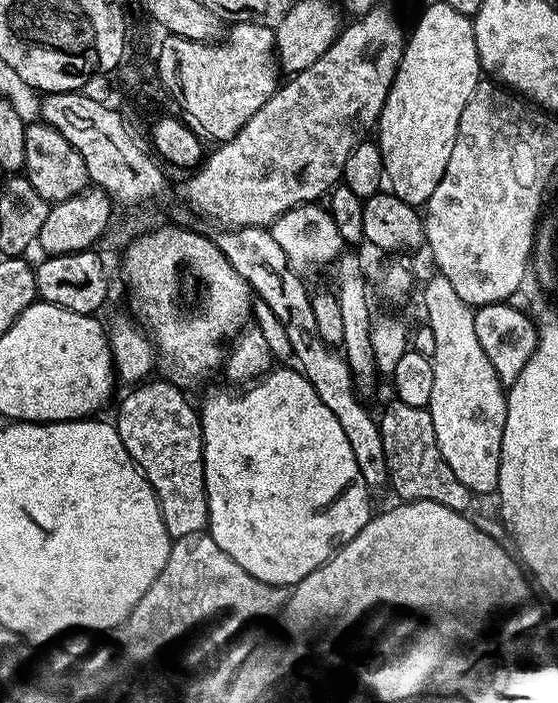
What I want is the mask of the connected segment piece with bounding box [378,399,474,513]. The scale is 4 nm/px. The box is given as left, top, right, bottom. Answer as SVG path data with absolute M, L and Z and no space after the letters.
M393 399L392 404L384 408L384 413L379 413L378 423L382 434L382 450L386 450L386 470L388 471L388 483L391 491L396 491L401 501L429 500L438 502L442 506L450 506L450 510L467 513L468 507L474 500L474 494L446 466L446 458L442 458L442 450L438 450L438 438L434 438L434 418L430 418L427 408L418 406L406 406L406 402Z

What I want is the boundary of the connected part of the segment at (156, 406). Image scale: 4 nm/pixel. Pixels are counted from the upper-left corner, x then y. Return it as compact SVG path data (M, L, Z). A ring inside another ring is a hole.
M149 378L128 390L120 409L116 412L114 423L122 446L137 464L150 486L156 491L158 506L162 510L162 522L173 540L181 540L190 534L205 531L208 526L208 495L204 477L204 435L200 425L199 411L187 400L185 389L171 384L167 378Z

